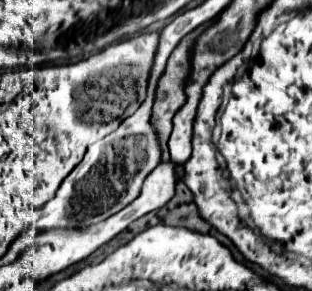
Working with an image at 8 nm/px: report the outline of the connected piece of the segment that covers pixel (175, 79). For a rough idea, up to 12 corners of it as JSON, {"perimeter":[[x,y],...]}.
{"perimeter":[[204,25],[172,51],[156,85],[152,127],[160,137],[162,161],[170,161],[172,117],[184,105],[188,51]]}

